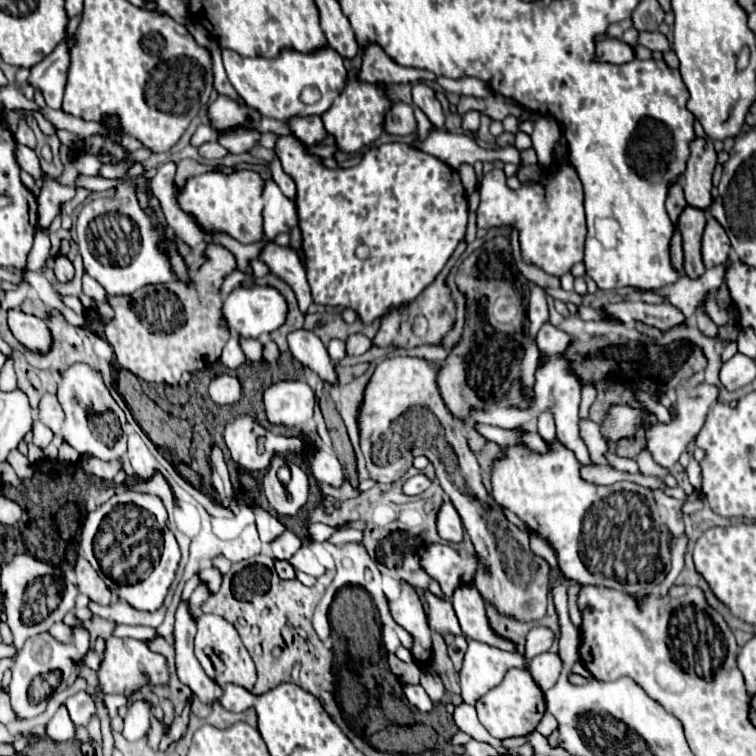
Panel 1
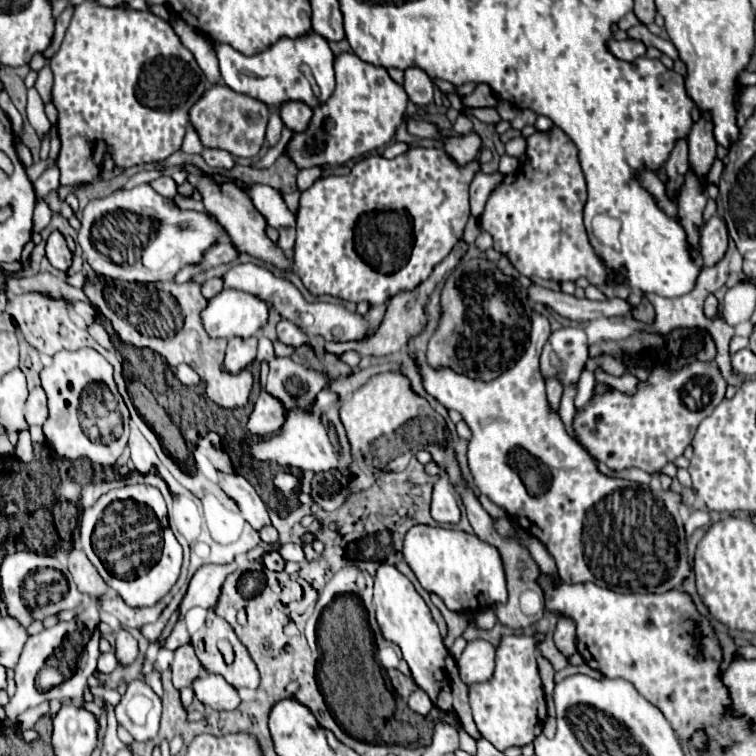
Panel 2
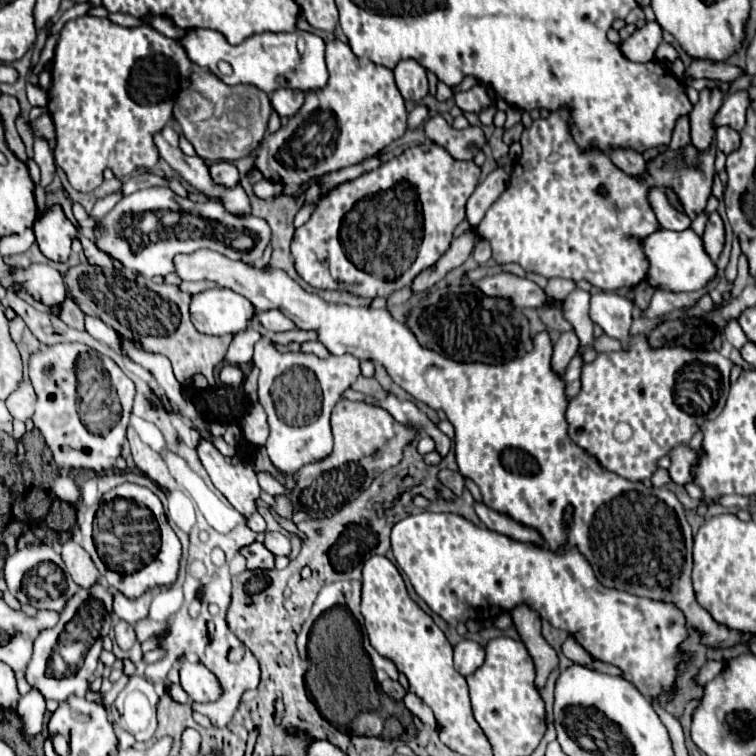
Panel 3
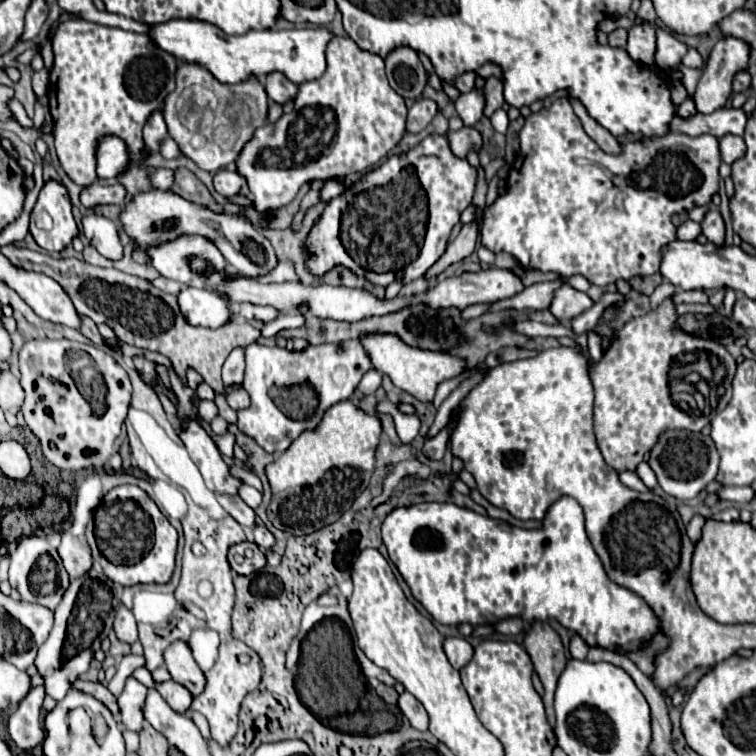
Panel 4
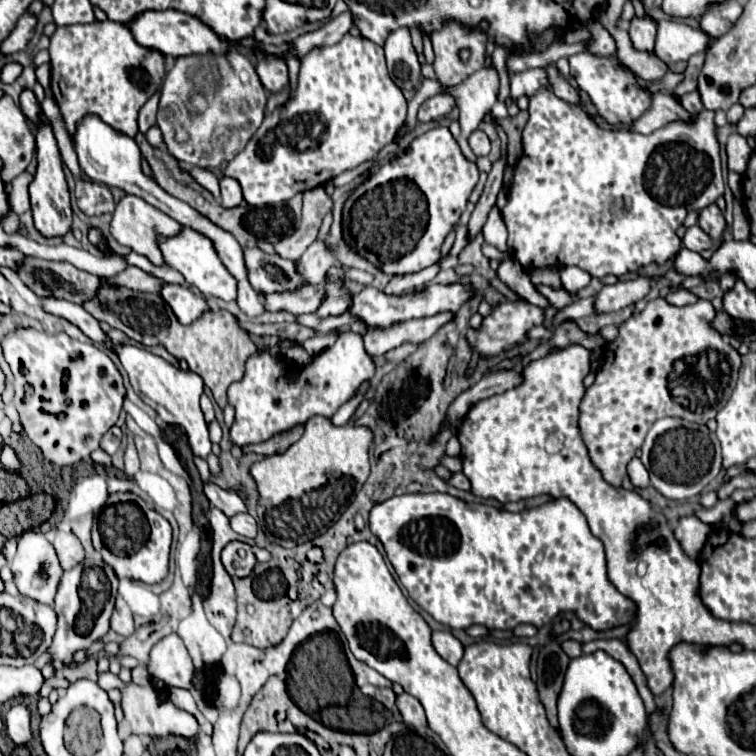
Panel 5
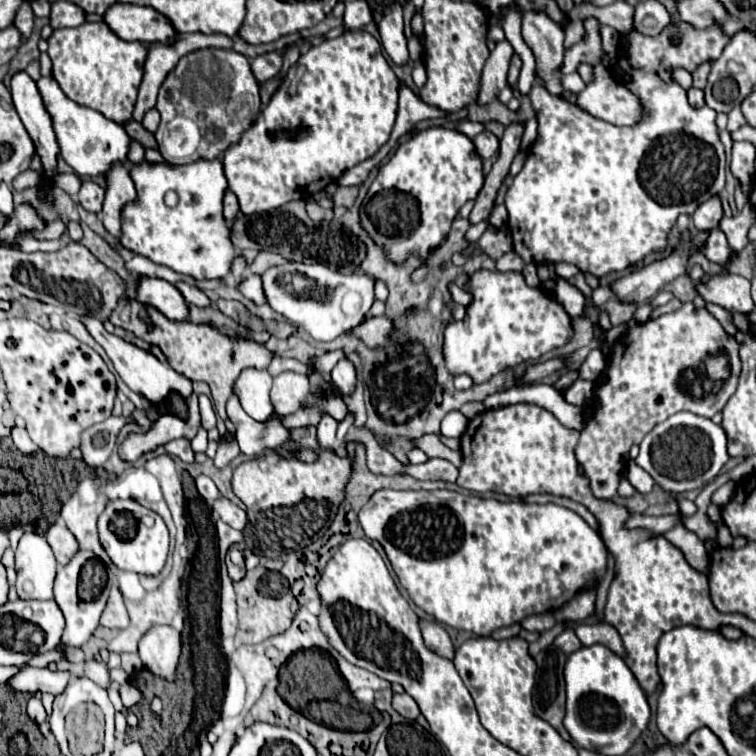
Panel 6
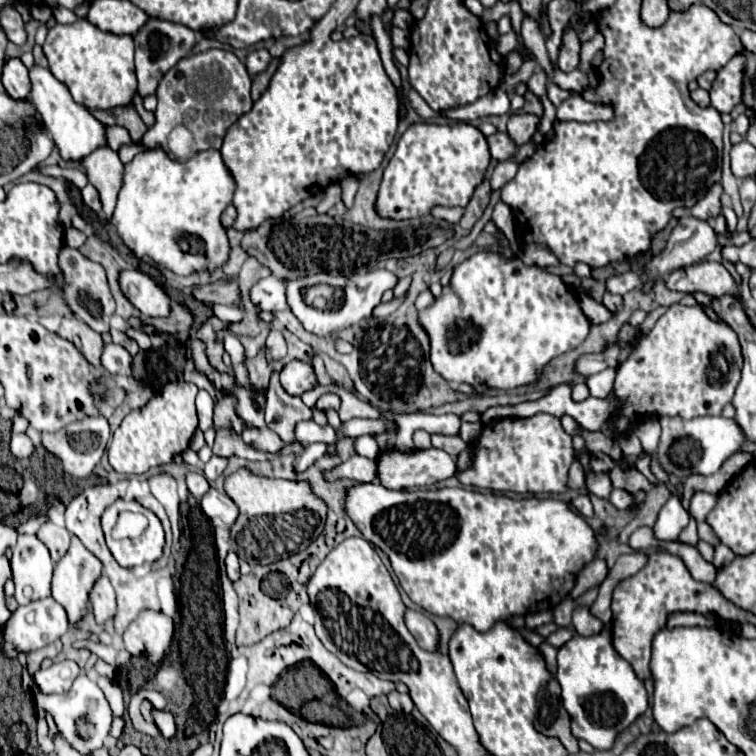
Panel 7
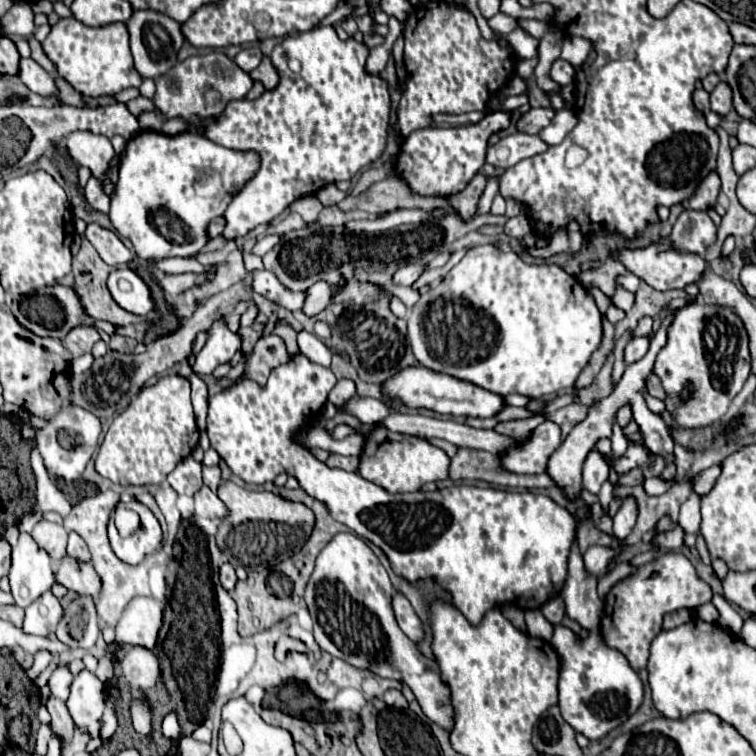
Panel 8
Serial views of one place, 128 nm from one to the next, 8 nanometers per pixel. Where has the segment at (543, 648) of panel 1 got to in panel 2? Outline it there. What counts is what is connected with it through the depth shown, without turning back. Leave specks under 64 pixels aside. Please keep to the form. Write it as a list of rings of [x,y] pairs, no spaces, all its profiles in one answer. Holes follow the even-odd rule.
[[[542,634],[536,636],[504,636],[496,646],[496,668],[488,682],[470,686],[470,708],[478,732],[500,752],[512,746],[532,744],[534,738],[542,732],[546,722],[546,700],[536,676],[536,644],[542,640]]]

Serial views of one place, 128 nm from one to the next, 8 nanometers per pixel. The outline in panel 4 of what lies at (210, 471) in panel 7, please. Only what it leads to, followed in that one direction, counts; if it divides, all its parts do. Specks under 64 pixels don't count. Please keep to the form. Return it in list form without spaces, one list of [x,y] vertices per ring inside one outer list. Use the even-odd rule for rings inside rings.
[[[346,340],[340,344],[320,344],[308,346],[302,352],[290,352],[278,346],[260,346],[250,344],[244,350],[246,356],[246,372],[244,372],[244,390],[250,394],[250,406],[237,412],[237,427],[242,434],[250,436],[258,446],[262,446],[268,454],[284,452],[302,430],[312,430],[322,420],[322,414],[336,402],[348,400],[356,390],[362,376],[372,368],[368,352],[364,350],[360,340]],[[290,386],[310,386],[318,398],[314,412],[308,418],[292,420],[286,416],[270,398],[270,388],[290,388]]]

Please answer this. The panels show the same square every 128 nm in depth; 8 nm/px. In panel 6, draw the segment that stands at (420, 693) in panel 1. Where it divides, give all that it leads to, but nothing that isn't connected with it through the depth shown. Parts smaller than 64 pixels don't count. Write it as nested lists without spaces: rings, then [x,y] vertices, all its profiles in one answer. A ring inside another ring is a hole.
[[[404,692],[404,694],[394,694],[392,706],[394,706],[394,710],[396,710],[400,716],[404,716],[404,718],[408,718],[408,720],[416,720],[416,716],[420,714],[418,704],[416,704],[414,698],[408,696],[406,692]]]

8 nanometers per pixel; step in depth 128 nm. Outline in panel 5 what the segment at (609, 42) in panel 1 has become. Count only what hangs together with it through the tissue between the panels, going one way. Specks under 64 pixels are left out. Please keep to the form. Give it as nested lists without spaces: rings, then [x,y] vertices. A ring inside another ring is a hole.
[[[652,16],[632,18],[630,22],[630,38],[636,50],[654,50],[654,38],[656,38],[656,20]]]

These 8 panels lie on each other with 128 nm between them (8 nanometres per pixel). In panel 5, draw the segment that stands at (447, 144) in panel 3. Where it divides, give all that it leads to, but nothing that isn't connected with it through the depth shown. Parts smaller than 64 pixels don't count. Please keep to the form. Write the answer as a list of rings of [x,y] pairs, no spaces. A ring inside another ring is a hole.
[[[474,130],[470,136],[470,146],[476,156],[488,156],[490,152],[490,140],[482,130]]]

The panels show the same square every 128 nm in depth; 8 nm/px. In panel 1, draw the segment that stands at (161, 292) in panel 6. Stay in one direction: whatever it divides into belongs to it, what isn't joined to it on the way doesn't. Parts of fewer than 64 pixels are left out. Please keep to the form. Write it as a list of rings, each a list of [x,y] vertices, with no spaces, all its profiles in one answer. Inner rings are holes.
[[[234,288],[222,304],[222,318],[232,332],[238,332],[242,338],[258,338],[280,328],[286,320],[286,302],[276,288]]]

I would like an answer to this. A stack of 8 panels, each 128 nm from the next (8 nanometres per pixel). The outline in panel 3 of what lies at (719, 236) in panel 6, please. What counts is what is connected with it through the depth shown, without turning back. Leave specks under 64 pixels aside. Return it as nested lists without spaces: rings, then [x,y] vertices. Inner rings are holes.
[[[654,188],[650,190],[650,196],[648,196],[654,212],[656,212],[656,218],[658,222],[662,224],[662,228],[666,230],[674,230],[674,232],[682,232],[682,230],[688,230],[692,220],[686,216],[686,214],[680,214],[676,212],[668,200],[666,200],[666,194],[662,188]]]

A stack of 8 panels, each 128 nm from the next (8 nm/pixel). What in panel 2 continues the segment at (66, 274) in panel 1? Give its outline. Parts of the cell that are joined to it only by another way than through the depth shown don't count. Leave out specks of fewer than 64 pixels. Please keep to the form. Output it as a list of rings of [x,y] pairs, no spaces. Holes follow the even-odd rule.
[[[54,230],[48,240],[46,240],[46,258],[50,260],[50,264],[62,272],[66,272],[72,264],[72,252],[68,250],[66,238],[62,236],[62,232]]]

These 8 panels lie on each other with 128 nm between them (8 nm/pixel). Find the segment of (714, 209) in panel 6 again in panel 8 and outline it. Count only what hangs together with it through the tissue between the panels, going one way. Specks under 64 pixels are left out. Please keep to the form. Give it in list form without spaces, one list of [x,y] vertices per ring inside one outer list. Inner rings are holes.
[[[710,172],[696,188],[696,192],[690,196],[688,204],[690,208],[694,210],[706,210],[706,208],[712,208],[716,204],[716,198],[718,198],[718,192],[720,192],[720,178],[716,172]]]

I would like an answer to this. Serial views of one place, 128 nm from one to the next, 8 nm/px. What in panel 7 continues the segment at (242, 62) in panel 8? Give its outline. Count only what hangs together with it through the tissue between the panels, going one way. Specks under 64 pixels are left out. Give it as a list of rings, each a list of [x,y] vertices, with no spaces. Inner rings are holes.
[[[258,48],[258,50],[254,50],[254,52],[250,52],[246,56],[244,66],[246,66],[246,70],[248,70],[250,76],[256,76],[256,74],[260,74],[268,66],[268,62],[270,62],[268,50],[266,48]]]

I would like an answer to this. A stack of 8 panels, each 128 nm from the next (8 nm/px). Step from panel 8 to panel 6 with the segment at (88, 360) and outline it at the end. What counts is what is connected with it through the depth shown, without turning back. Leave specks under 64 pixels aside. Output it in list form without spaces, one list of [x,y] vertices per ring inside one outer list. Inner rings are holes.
[[[82,318],[82,322],[84,322],[86,328],[90,330],[90,334],[96,338],[96,342],[104,348],[106,354],[108,354],[108,358],[110,358],[110,362],[114,364],[118,376],[120,376],[134,392],[142,394],[148,402],[158,404],[158,402],[166,400],[170,392],[180,392],[186,400],[190,398],[190,394],[192,394],[192,382],[190,382],[188,378],[182,378],[176,370],[170,370],[168,364],[158,362],[148,350],[140,350],[140,348],[136,348],[134,344],[130,344],[130,342],[126,342],[126,340],[122,340],[122,338],[110,334],[110,332],[106,332],[104,326],[102,326],[102,322],[98,322],[96,318]]]

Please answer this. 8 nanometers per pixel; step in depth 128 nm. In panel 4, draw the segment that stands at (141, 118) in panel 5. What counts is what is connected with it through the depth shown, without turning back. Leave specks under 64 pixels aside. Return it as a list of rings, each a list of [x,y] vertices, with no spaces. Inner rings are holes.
[[[160,110],[152,112],[144,124],[144,142],[146,146],[154,152],[154,148],[160,146],[160,140],[166,138],[166,124],[164,124],[164,118],[160,114]]]

